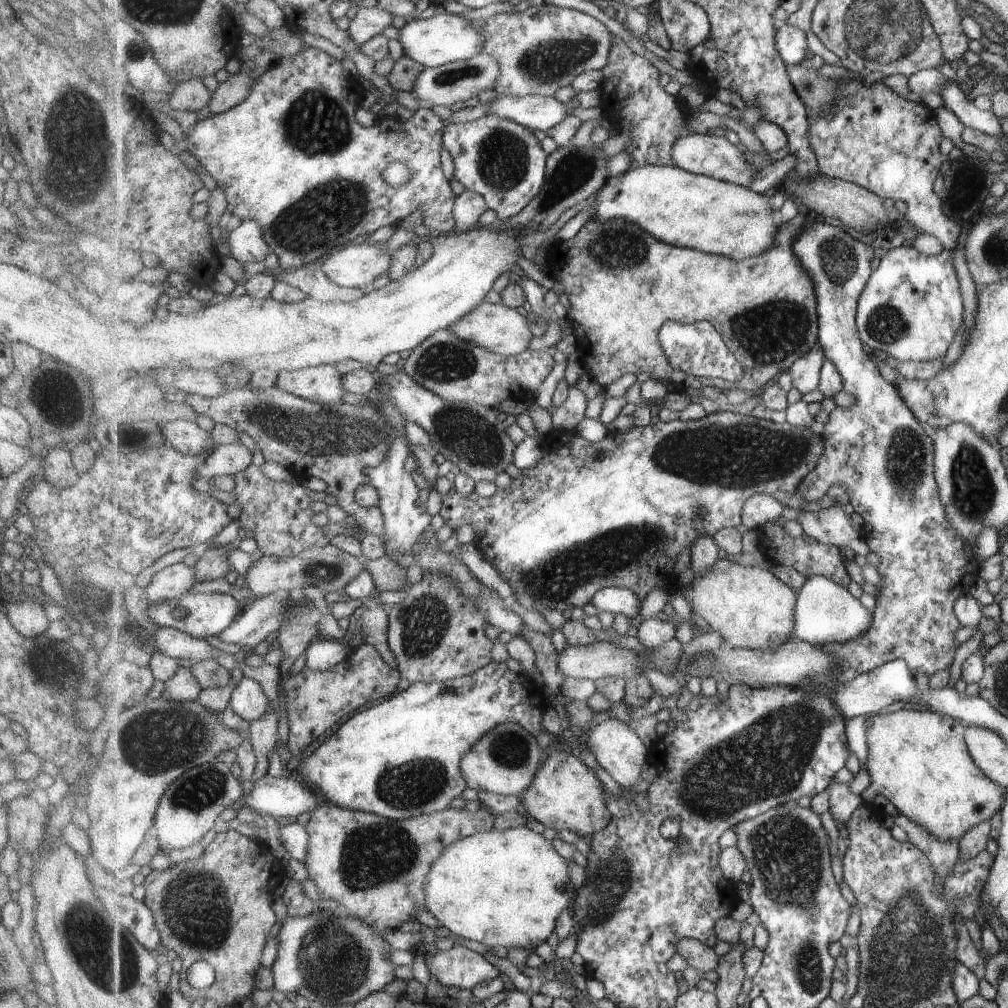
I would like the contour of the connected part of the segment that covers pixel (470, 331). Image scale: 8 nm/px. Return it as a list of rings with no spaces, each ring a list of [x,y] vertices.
[[[485,302],[463,321],[457,322],[450,330],[461,339],[473,342],[494,354],[511,357],[526,353],[532,346],[535,337],[533,337],[531,325],[531,322],[519,310],[504,306],[501,302],[497,304]]]

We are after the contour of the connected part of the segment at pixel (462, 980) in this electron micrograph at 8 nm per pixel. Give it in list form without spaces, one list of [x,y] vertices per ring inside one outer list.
[[[453,945],[443,952],[439,950],[433,957],[427,958],[425,964],[430,974],[446,987],[454,986],[459,989],[473,990],[483,982],[503,977],[493,964],[489,964],[485,956],[460,945]]]

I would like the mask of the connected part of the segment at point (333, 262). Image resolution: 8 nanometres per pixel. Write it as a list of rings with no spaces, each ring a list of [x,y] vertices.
[[[395,228],[393,234],[383,242],[369,242],[369,244],[363,242],[359,246],[347,246],[345,250],[329,255],[322,264],[322,270],[339,287],[370,290],[373,280],[377,280],[379,276],[390,271],[394,255],[416,239],[415,232]]]

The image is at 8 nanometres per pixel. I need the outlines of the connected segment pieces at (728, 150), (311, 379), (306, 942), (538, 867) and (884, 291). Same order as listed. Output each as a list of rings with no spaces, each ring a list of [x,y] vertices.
[[[691,133],[679,138],[673,146],[672,158],[676,167],[697,175],[708,175],[724,182],[736,183],[743,187],[751,186],[754,178],[759,174],[745,159],[743,152],[727,138],[704,134]]]
[[[334,365],[306,367],[279,373],[276,387],[321,405],[336,406],[343,403],[348,393],[343,387],[344,376]]]
[[[316,910],[305,917],[287,917],[283,922],[280,936],[280,952],[273,966],[275,974],[274,989],[278,992],[300,995],[313,1005],[351,1005],[359,1003],[371,994],[380,992],[395,982],[395,965],[384,958],[382,948],[388,945],[379,936],[379,930],[367,922],[347,920],[333,916],[331,912]]]
[[[529,828],[480,833],[454,841],[431,866],[425,888],[425,909],[439,924],[463,939],[492,948],[503,946],[534,951],[555,930],[557,916],[563,910],[573,911],[577,886],[571,883],[567,862],[553,848],[552,840],[535,834]]]
[[[895,242],[872,273],[872,278],[860,297],[856,324],[861,341],[867,346],[868,351],[883,351],[899,362],[929,363],[943,359],[949,352],[957,338],[957,332],[964,326],[965,312],[964,294],[952,254],[944,249],[938,256],[925,256],[915,248]]]

